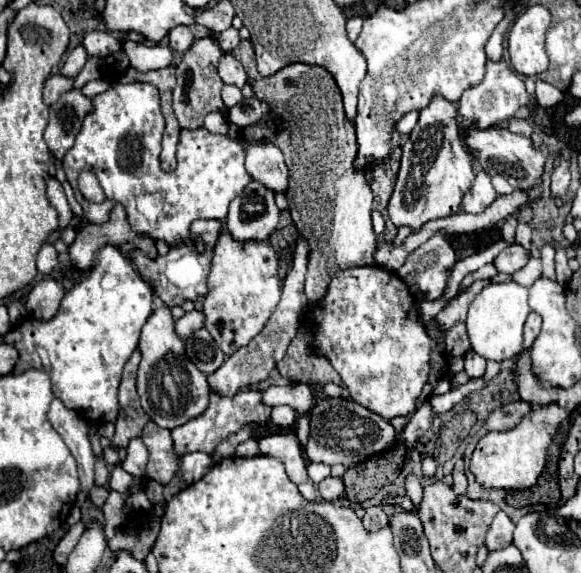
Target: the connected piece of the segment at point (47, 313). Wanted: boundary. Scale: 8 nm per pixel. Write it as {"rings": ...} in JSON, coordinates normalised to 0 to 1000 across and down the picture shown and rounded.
{"rings":[[[77,485],[71,492],[64,492],[50,517],[46,517],[46,541],[53,545],[57,555],[71,555],[71,558],[84,558],[95,551],[95,545],[102,541],[105,520],[112,513],[112,503],[105,496],[105,489],[95,485]]]}

